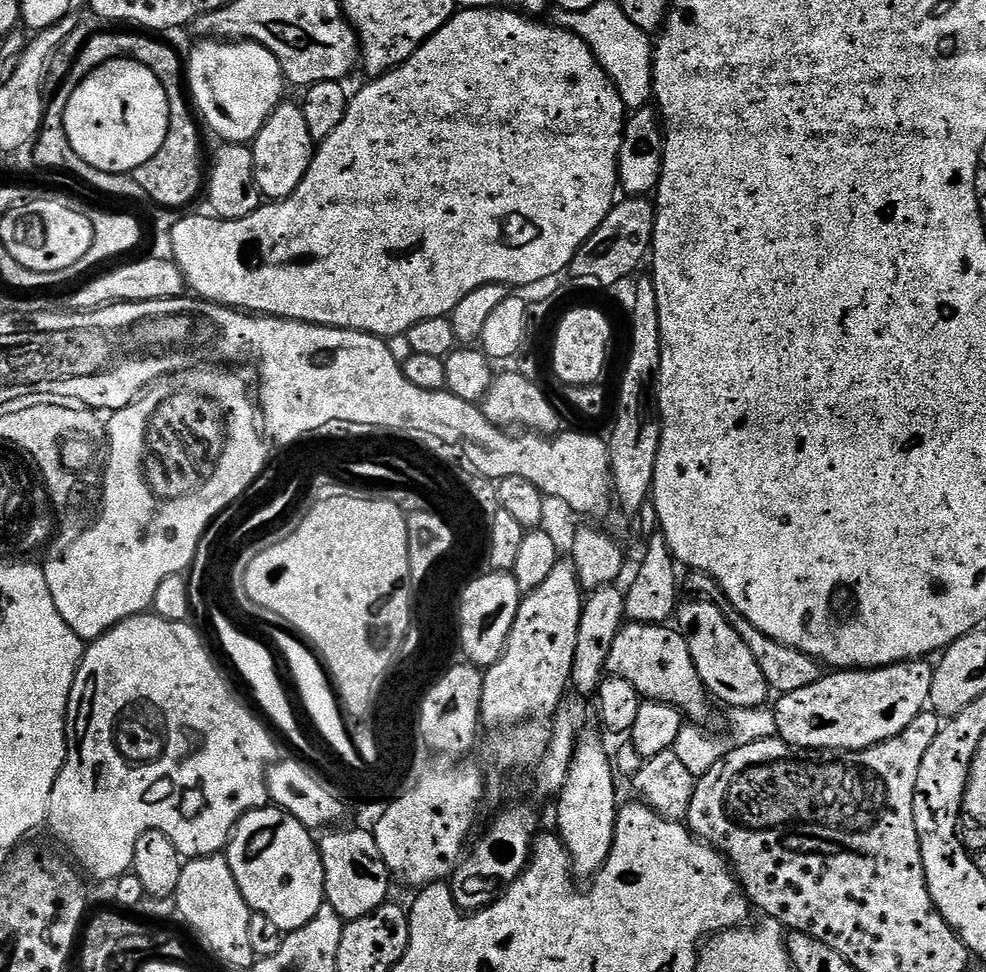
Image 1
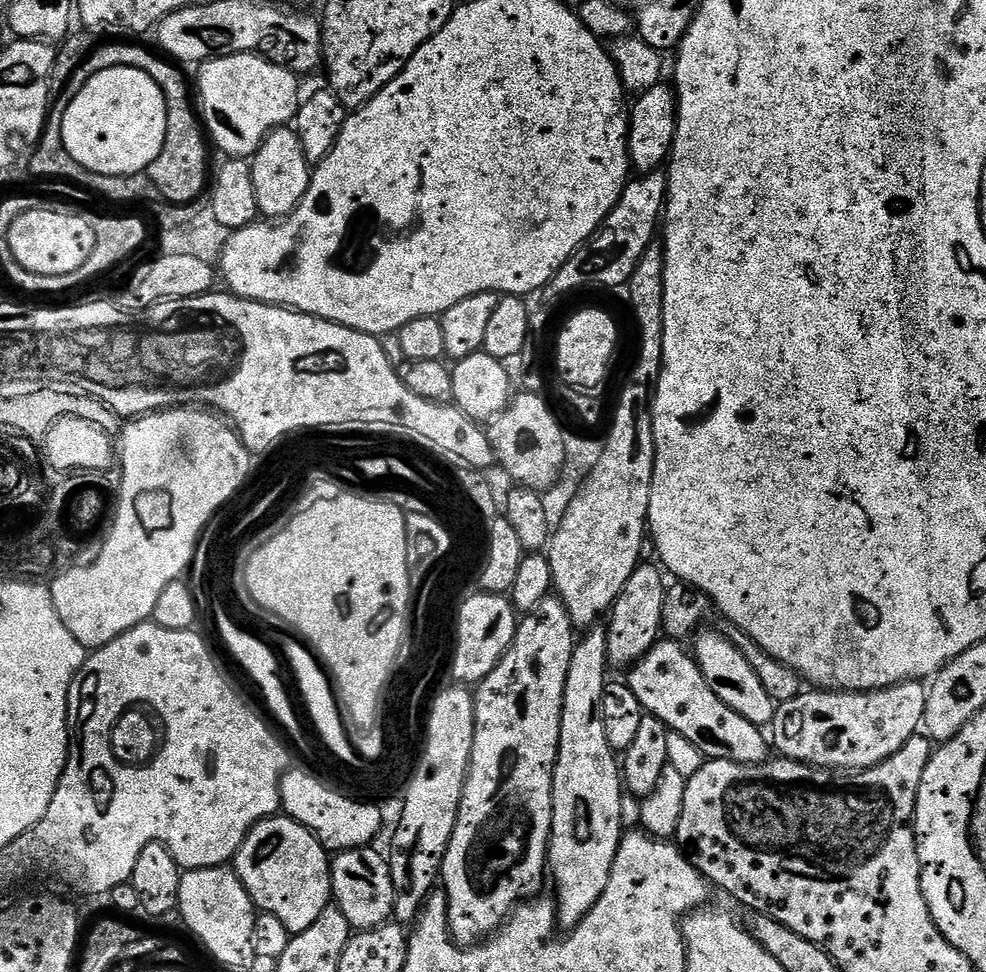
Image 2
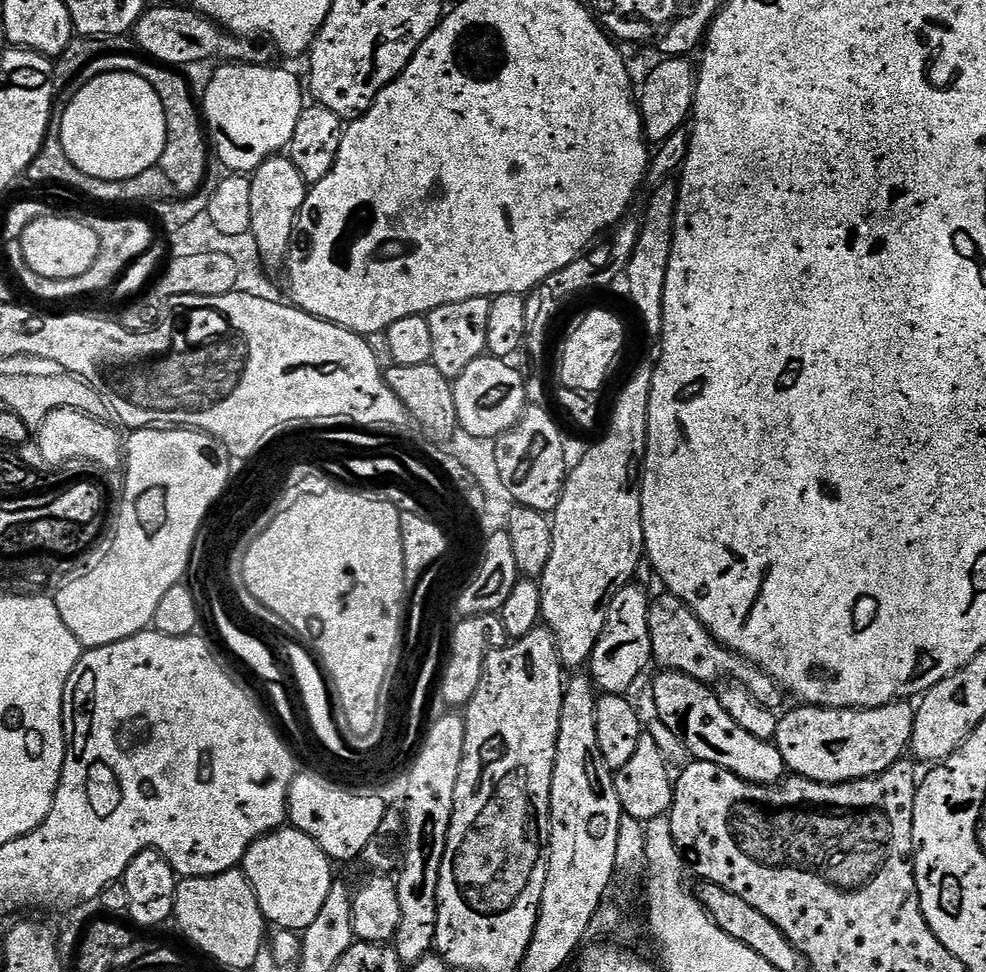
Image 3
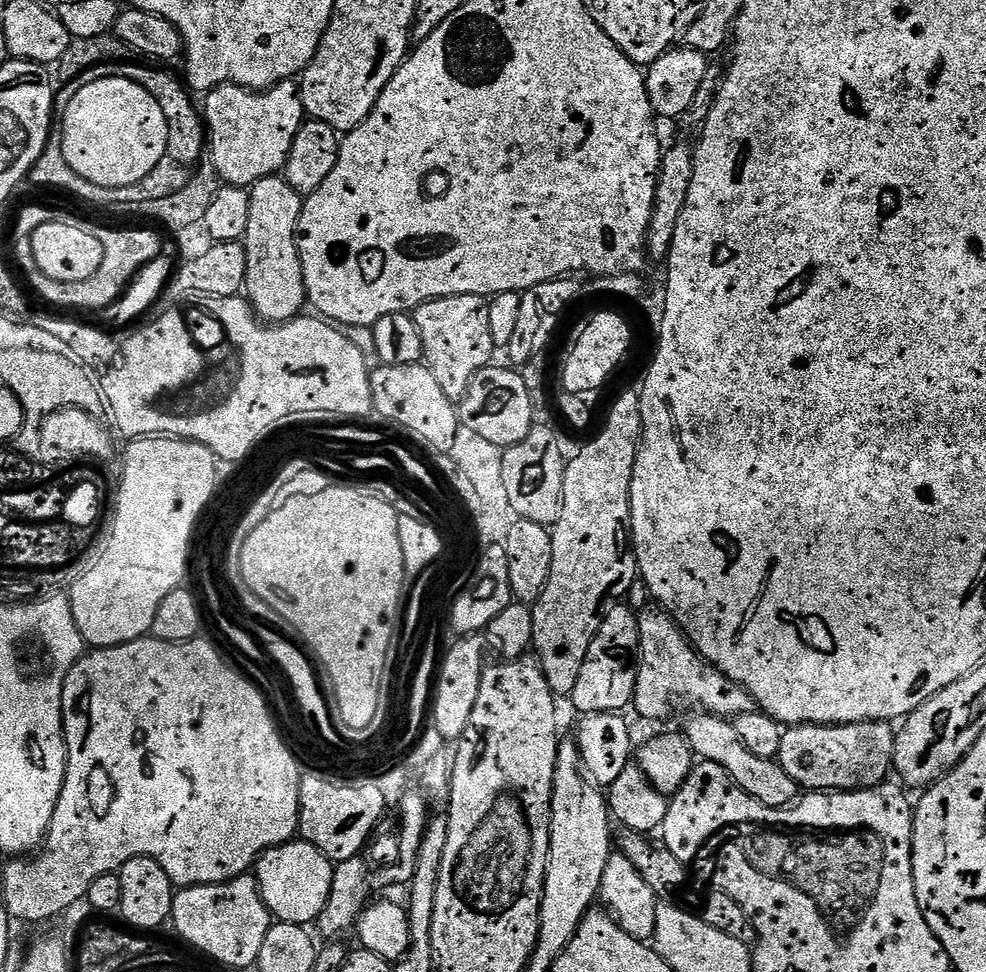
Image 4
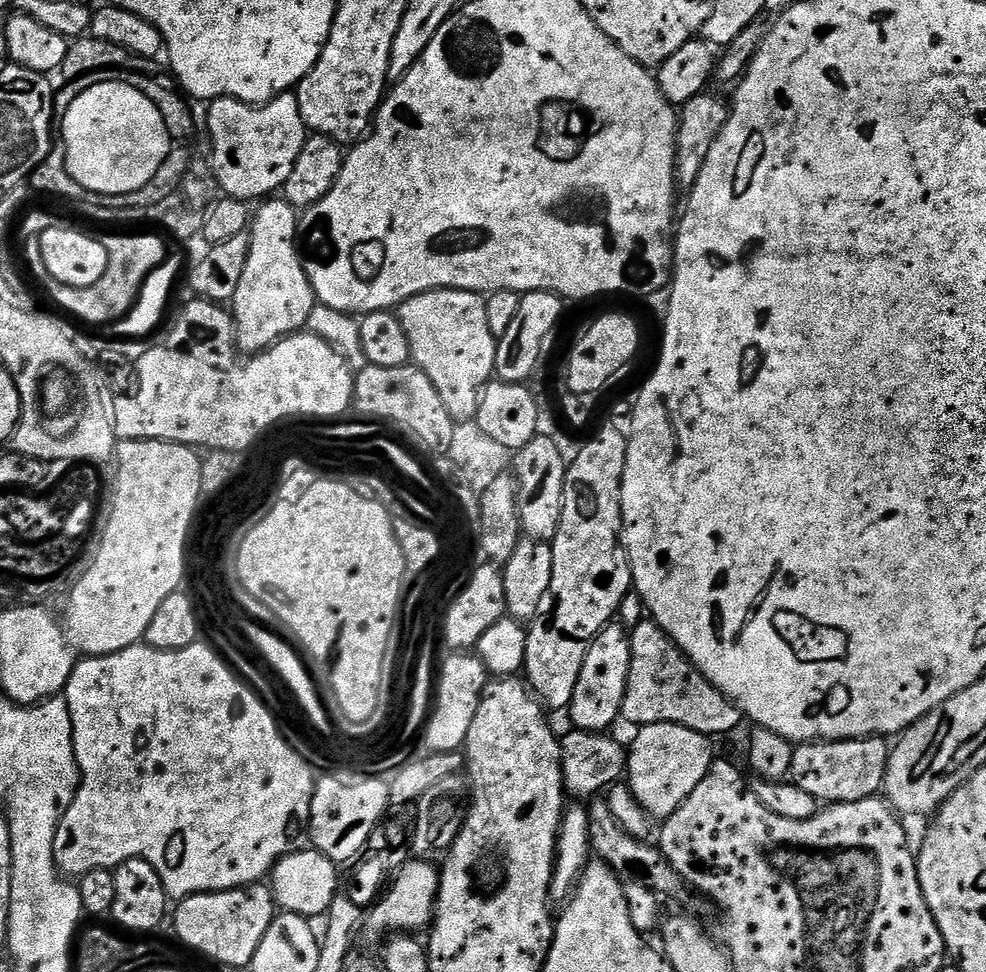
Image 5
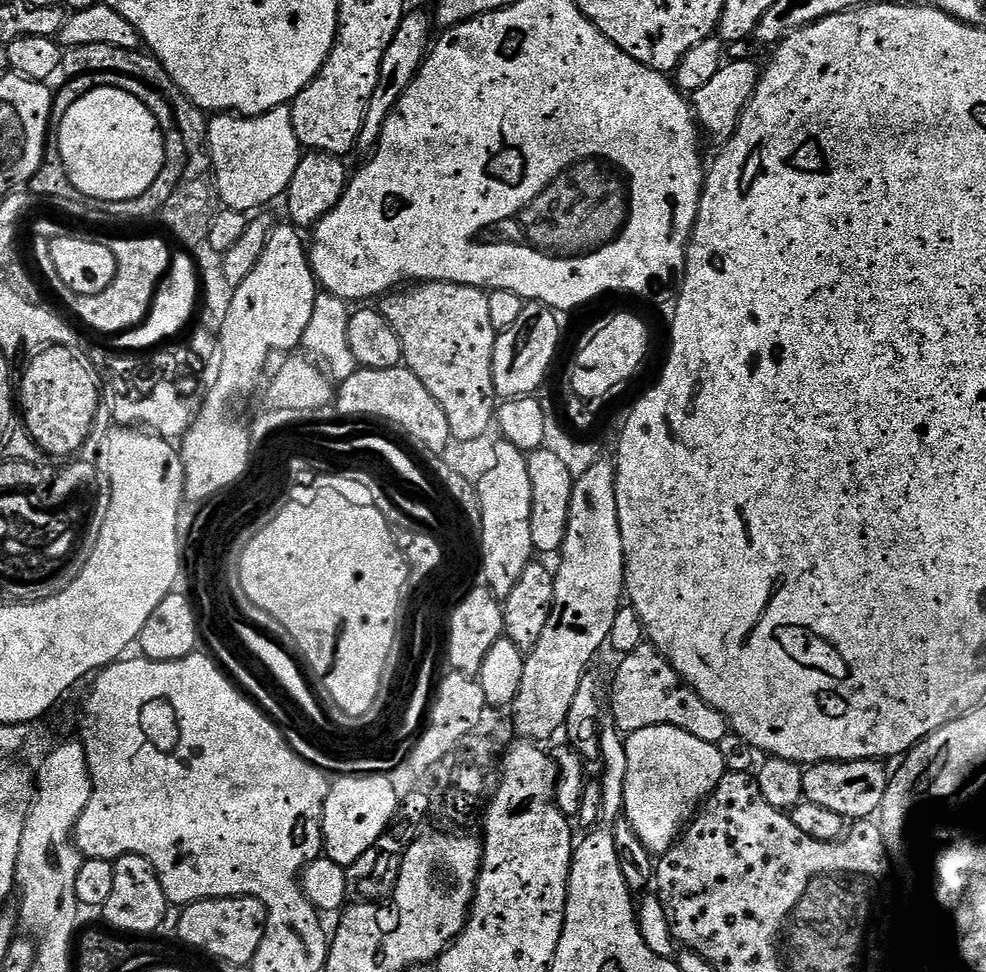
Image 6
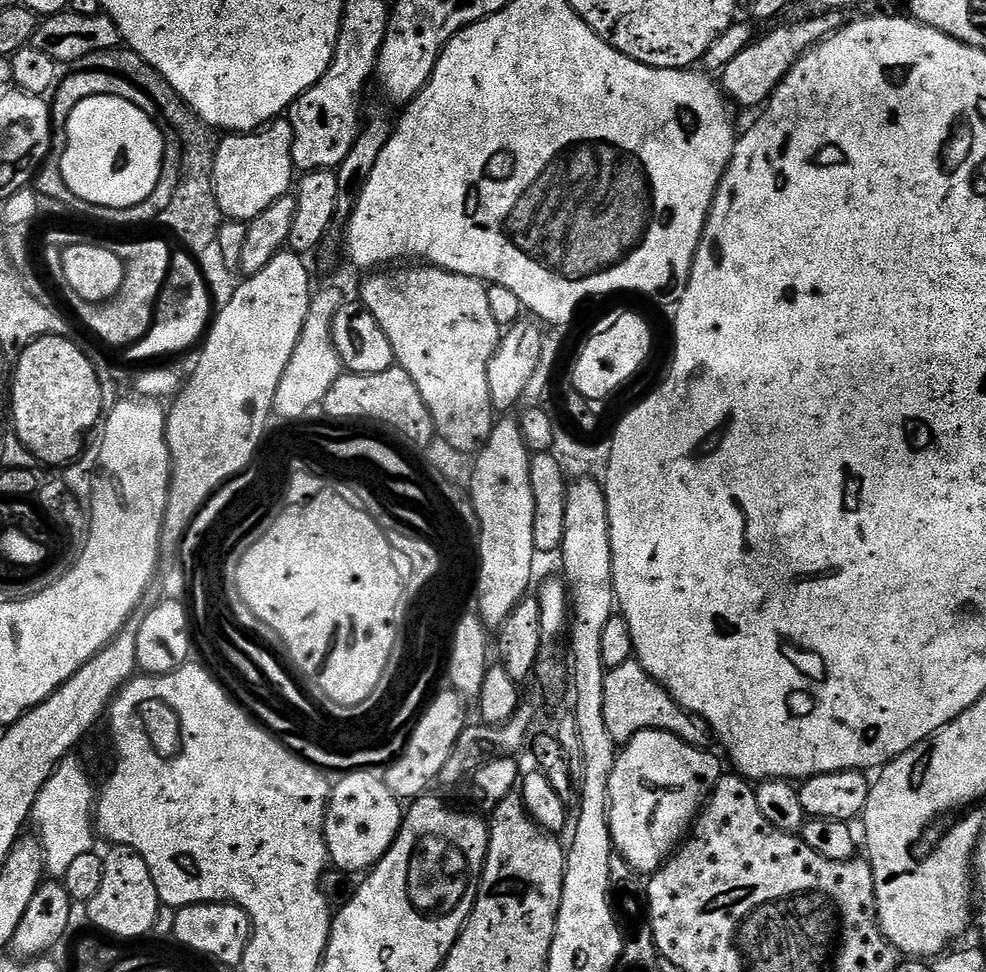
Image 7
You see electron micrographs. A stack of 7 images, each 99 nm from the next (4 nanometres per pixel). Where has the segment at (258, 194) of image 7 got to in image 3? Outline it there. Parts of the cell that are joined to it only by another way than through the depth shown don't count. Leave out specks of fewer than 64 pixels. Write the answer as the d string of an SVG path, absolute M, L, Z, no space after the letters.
M252 62L221 63L217 67L220 69L209 78L204 88L204 104L202 100L202 119L210 137L211 151L215 159L217 156L232 174L251 174L258 166L262 166L262 162L283 153L290 138L294 138L294 126L298 126L298 118L306 106L306 92L301 77L299 80L294 73L284 68L267 68L264 64L248 63Z

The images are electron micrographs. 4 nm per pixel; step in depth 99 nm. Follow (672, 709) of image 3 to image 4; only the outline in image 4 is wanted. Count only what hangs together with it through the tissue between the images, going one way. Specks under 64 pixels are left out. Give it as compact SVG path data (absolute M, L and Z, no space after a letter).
M697 711L692 715L696 716L685 718L682 735L700 760L709 760L722 766L722 770L726 770L732 781L742 790L746 790L746 794L758 798L758 802L771 808L786 808L800 799L800 785L794 782L794 778L790 778L790 774L786 774L779 762L757 758L750 754L750 750L746 750L746 746L742 746L735 723L723 720L720 716L712 716L709 712Z

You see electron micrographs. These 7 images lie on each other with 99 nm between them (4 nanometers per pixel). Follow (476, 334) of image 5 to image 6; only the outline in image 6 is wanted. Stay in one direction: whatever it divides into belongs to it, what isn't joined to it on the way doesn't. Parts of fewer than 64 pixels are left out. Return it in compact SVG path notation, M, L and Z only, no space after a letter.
M441 280L420 282L415 286L408 286L385 295L379 301L378 311L384 315L386 322L390 322L390 326L394 326L394 334L398 334L398 342L402 342L403 367L418 374L422 386L426 386L426 390L434 394L438 406L442 406L446 419L450 422L452 438L470 442L470 438L489 435L498 407L492 373L492 359L498 334L490 322L488 292L483 288L471 288L465 284L447 284Z

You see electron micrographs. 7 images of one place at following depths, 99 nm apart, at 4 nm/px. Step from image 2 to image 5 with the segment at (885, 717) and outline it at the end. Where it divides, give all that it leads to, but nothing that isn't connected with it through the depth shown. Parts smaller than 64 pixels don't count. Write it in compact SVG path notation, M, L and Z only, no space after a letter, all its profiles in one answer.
M879 736L798 744L792 749L790 780L825 805L871 800L883 789L889 751L889 741Z

